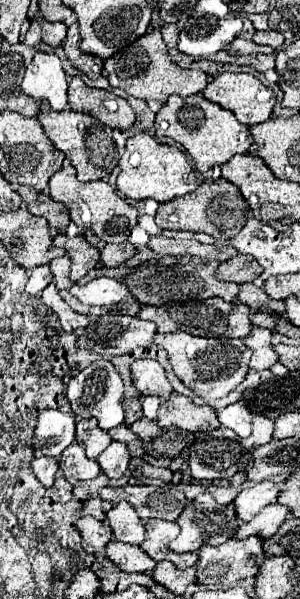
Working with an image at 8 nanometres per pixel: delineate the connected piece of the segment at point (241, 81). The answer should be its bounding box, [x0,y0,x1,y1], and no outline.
[202,74,276,126]

